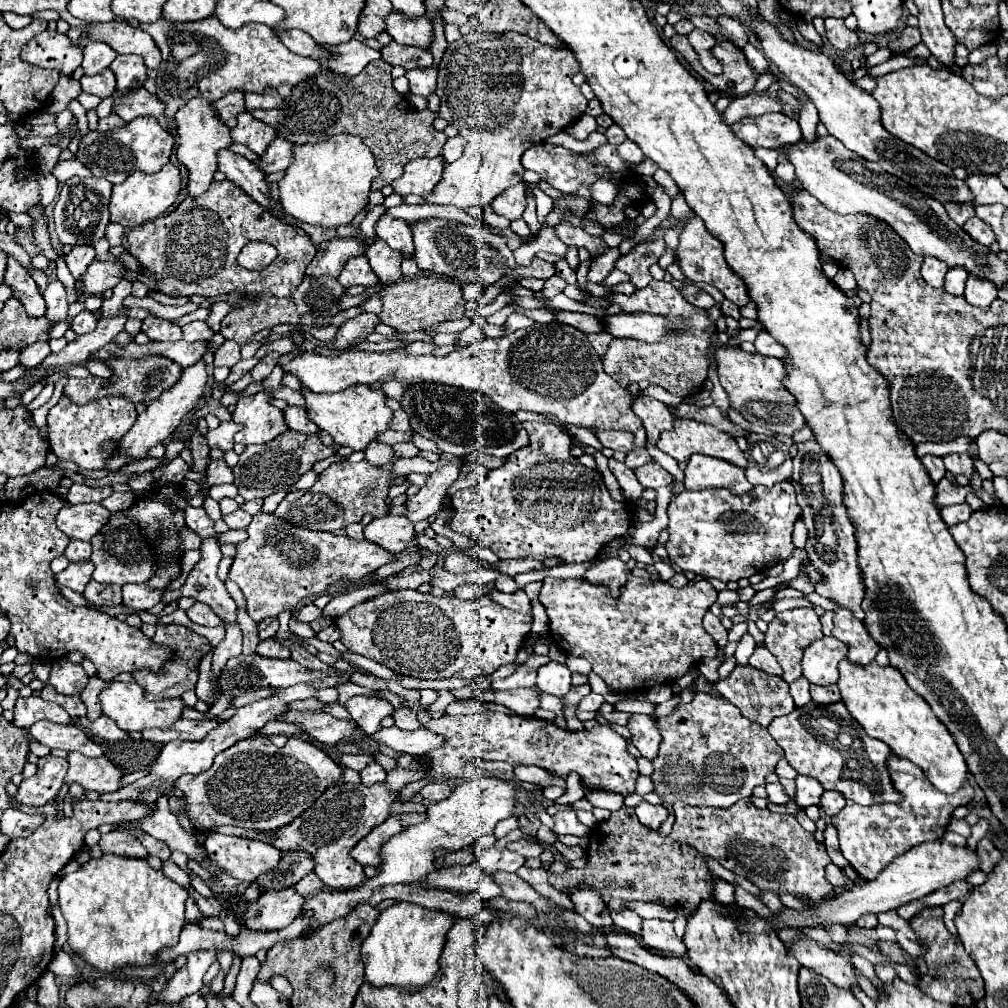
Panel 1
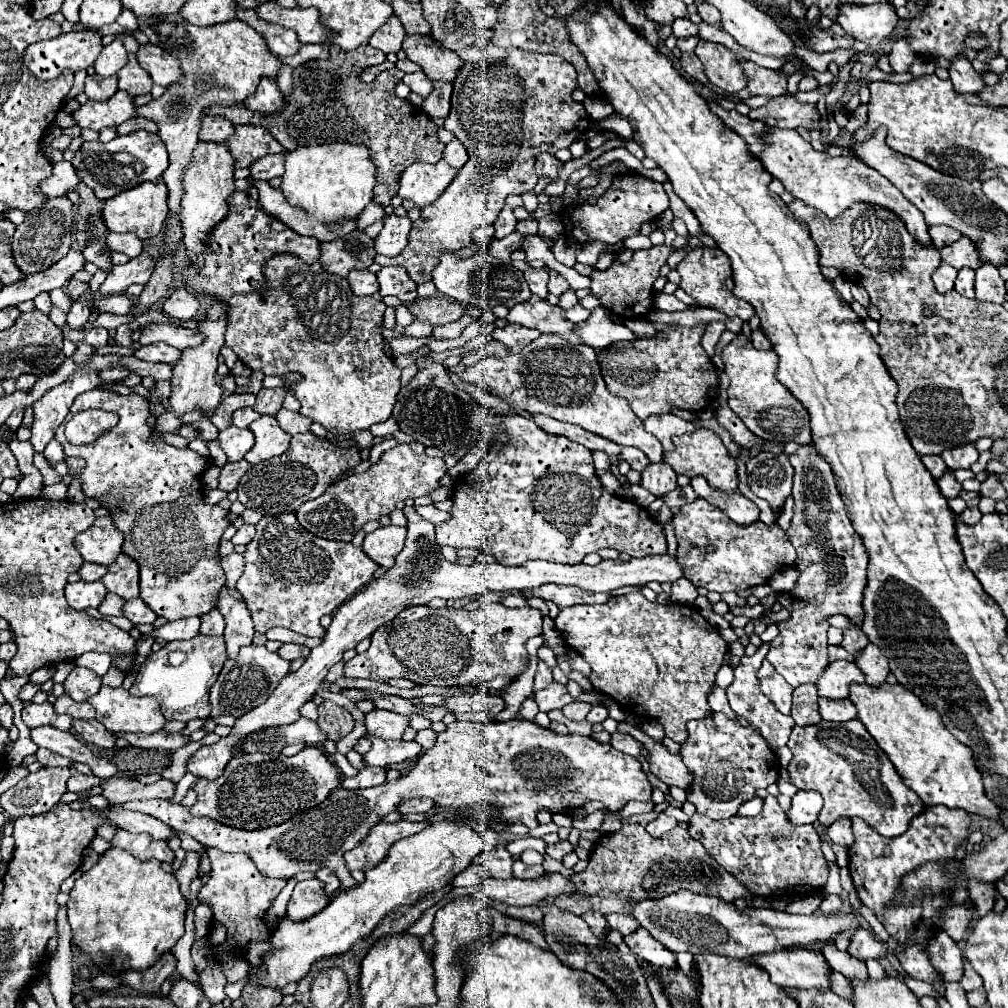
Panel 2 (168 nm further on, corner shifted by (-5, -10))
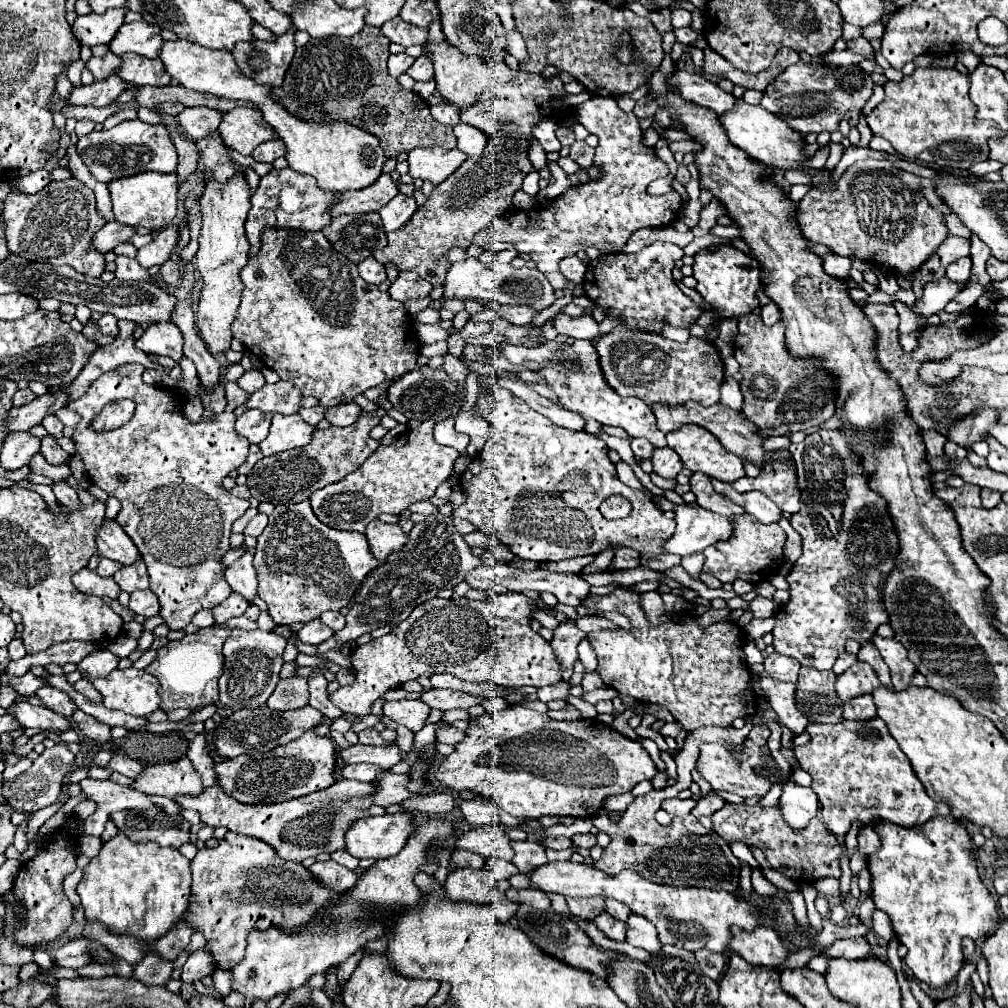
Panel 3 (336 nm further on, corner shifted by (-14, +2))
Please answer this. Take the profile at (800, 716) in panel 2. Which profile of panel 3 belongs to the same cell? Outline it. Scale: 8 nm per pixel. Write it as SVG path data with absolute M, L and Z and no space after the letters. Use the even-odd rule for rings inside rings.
M802 668L798 676L796 688L796 704L802 708L810 722L838 722L842 720L842 700L838 700L834 692L836 674L816 670L816 668Z

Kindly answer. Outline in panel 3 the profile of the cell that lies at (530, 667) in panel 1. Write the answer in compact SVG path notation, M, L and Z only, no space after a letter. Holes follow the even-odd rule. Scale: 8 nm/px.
M562 622L560 628L554 630L554 638L550 642L550 646L554 648L554 656L560 662L560 672L562 672L562 680L570 680L572 670L574 670L574 662L578 658L576 654L576 646L580 644L580 640L586 634L580 632L572 622Z

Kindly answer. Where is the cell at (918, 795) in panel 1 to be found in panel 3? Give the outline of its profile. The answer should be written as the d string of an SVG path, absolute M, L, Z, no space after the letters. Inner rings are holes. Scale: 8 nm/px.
M936 816L932 820L928 820L926 824L922 826L912 826L912 828L902 828L898 824L892 824L892 822L876 822L874 824L874 832L880 836L880 848L878 852L874 852L872 856L868 856L868 870L872 874L872 894L870 898L874 900L876 908L884 910L888 916L890 916L890 922L892 922L892 928L896 932L896 938L908 948L908 954L904 958L904 962L908 964L908 968L914 972L914 976L934 988L940 988L940 986L946 986L950 980L956 978L958 970L962 968L964 964L964 956L962 956L962 948L960 948L960 942L964 936L968 938L984 938L988 934L992 934L996 928L998 928L998 904L996 904L996 898L988 892L988 888L982 884L980 876L978 876L978 868L976 868L976 856L974 856L974 850L972 850L972 838L964 826L962 820L956 820L954 816Z

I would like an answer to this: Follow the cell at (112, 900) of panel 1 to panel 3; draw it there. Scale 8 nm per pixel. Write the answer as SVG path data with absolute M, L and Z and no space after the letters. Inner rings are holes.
M116 834L102 844L102 850L84 868L78 894L86 920L101 922L117 935L133 935L154 943L164 936L186 912L190 896L190 862L176 848L162 848L154 842L130 842Z

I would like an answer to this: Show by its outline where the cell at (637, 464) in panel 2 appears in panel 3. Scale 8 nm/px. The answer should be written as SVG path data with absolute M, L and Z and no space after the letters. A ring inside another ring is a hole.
M632 438L630 446L632 446L634 456L638 456L638 458L652 458L652 450L654 450L654 446L652 446L648 440L642 440L642 438Z

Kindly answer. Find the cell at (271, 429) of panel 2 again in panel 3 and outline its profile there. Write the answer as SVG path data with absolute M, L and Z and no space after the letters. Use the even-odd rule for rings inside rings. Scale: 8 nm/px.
M274 414L270 434L258 446L264 456L272 456L290 448L302 448L310 442L314 426L306 424L298 414Z

